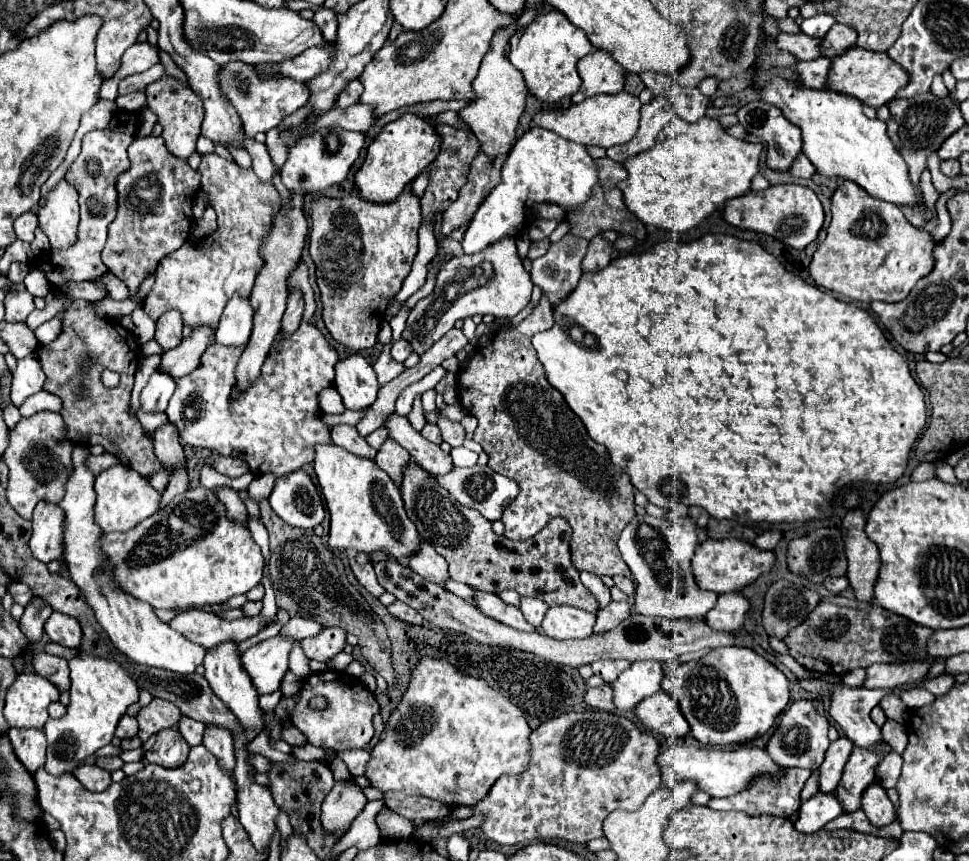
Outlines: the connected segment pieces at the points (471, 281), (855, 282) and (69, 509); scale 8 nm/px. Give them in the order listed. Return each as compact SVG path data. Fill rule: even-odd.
M502 237L502 241L486 247L482 253L470 257L454 257L444 263L436 277L434 291L428 297L420 299L410 311L402 337L414 347L418 355L422 355L436 341L440 341L458 319L466 319L476 313L492 313L494 317L518 315L530 303L532 287L534 285L530 281L530 275L524 271L518 257L514 239Z
M838 179L832 195L832 221L826 239L818 245L808 267L818 287L852 301L898 303L908 297L918 279L934 269L934 241L930 233L912 227L902 211L886 201L872 199L852 181Z
M74 447L72 451L72 471L70 479L66 481L64 497L58 501L58 507L64 511L64 563L68 567L68 577L76 583L80 593L84 595L86 603L92 607L96 621L106 631L112 645L128 655L132 661L168 669L176 673L194 673L198 665L202 665L202 659L206 655L206 649L202 645L194 645L186 637L182 637L178 631L170 629L170 625L162 623L154 609L142 601L134 601L128 593L122 593L118 585L114 583L114 567L108 561L108 557L102 553L100 537L102 529L94 523L94 475L86 467L86 461L90 457L88 447ZM102 569L102 573L96 575L96 571Z

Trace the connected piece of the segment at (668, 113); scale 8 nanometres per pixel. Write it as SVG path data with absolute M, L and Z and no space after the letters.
M666 97L652 99L652 103L642 105L642 119L636 137L620 147L606 149L606 155L618 163L624 163L628 157L650 149L656 143L658 131L662 131L674 117L676 117L674 103L670 99Z

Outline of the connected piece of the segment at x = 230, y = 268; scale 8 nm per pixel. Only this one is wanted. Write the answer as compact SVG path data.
M216 153L202 155L198 171L202 175L202 189L206 189L218 215L218 229L202 241L184 243L160 261L144 311L156 321L162 313L174 307L182 313L184 325L216 327L234 293L250 297L256 271L262 267L260 243L270 231L274 213L280 207L280 193L274 185L258 181L252 169L242 169L232 159L218 157Z

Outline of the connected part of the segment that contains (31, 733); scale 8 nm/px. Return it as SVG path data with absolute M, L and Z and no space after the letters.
M10 729L8 731L10 745L14 749L14 755L28 773L34 773L40 769L46 761L46 737L42 729Z

